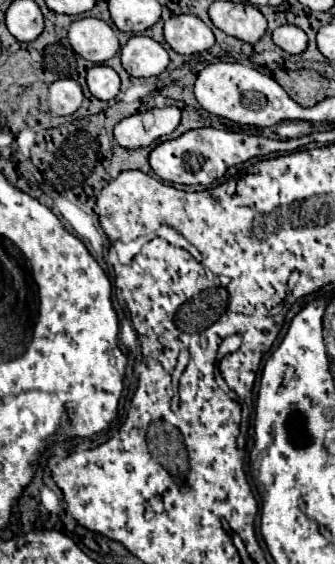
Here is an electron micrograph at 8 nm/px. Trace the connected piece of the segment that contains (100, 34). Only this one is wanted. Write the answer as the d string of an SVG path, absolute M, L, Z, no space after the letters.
M80 18L68 28L68 42L76 54L94 64L110 60L118 50L118 38L114 30L98 18Z

